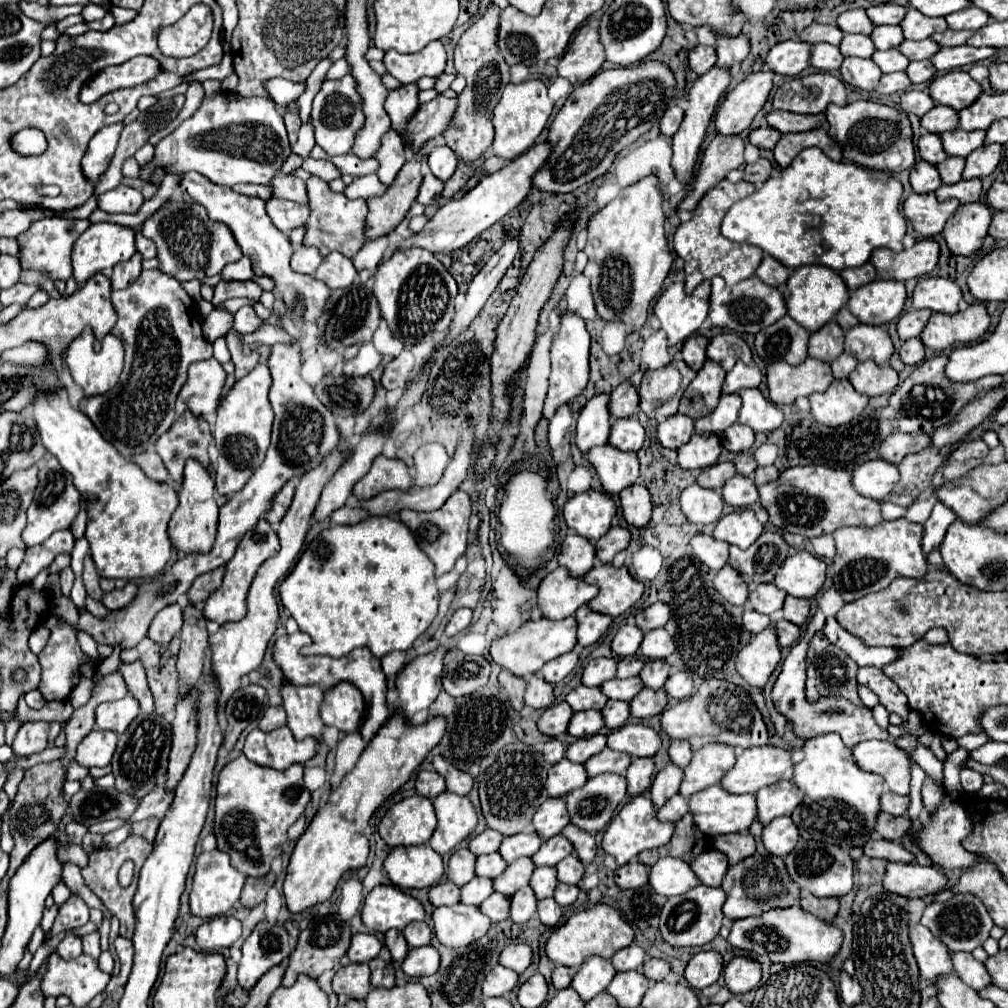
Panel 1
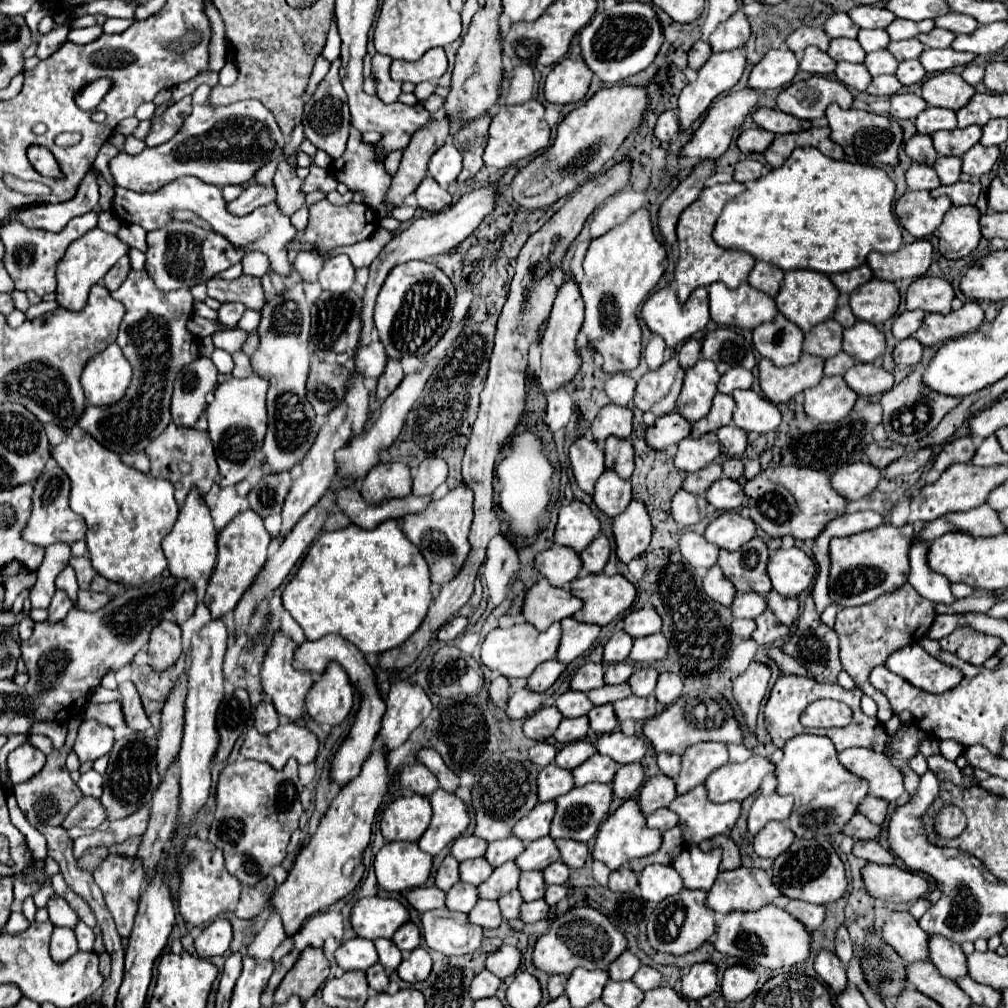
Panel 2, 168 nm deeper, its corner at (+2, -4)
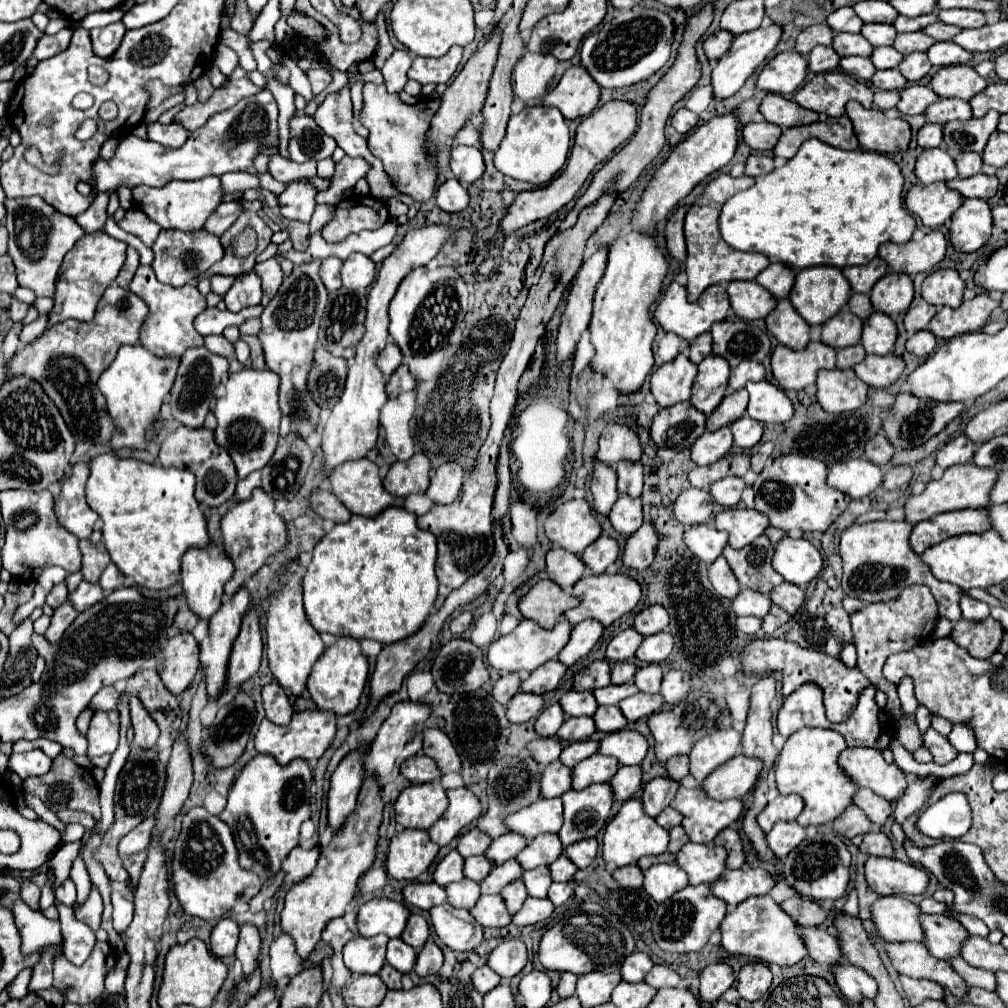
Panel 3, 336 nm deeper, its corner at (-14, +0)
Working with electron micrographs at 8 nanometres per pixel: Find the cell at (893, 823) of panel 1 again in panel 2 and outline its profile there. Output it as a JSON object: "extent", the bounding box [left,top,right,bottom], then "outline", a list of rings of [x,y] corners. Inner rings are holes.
{"extent":[844,813,882,841],"outline":[[[856,813],[852,817],[852,821],[846,825],[844,835],[856,837],[856,839],[876,839],[878,841],[880,831],[882,831],[880,825],[872,825],[872,821],[868,821],[868,817],[864,817],[862,813]]]}

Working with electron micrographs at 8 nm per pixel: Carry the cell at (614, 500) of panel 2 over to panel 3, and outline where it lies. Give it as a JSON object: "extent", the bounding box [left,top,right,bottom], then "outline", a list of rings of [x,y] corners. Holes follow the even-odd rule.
{"extent":[608,495,642,537],"outline":[[[620,495],[614,509],[610,511],[608,519],[610,519],[612,527],[616,529],[616,533],[630,537],[642,525],[642,501]]]}

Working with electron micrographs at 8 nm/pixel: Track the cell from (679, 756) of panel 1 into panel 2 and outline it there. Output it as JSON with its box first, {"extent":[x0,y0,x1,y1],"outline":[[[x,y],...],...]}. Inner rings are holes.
{"extent":[658,753,682,779],"outline":[[[660,753],[658,755],[658,767],[660,767],[660,771],[664,775],[672,777],[672,779],[680,773],[680,761],[682,761],[682,757],[676,755],[676,753]]]}

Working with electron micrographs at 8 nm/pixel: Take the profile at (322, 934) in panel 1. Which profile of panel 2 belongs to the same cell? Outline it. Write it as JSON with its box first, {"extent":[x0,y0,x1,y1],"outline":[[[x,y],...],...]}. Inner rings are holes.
{"extent":[274,947,330,1003],"outline":[[[306,947],[300,953],[296,965],[286,973],[286,977],[278,985],[274,993],[274,1003],[286,1003],[292,995],[298,995],[302,1001],[306,1001],[320,989],[328,973],[330,973],[330,963],[324,955],[324,949]]]}

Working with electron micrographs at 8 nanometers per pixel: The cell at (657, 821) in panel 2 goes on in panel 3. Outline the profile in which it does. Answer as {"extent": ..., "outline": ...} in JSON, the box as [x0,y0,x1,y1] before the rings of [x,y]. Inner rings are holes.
{"extent":[656,809,682,829],"outline":[[[664,809],[658,817],[656,817],[656,823],[664,829],[670,829],[670,827],[676,827],[682,823],[682,815],[676,811],[676,809]]]}

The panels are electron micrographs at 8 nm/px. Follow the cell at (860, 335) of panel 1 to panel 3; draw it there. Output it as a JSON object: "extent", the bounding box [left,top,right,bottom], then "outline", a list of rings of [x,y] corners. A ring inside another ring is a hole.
{"extent":[862,311,896,355],"outline":[[[874,311],[872,317],[864,321],[862,345],[870,355],[888,355],[894,349],[896,335],[896,323],[888,315]]]}

